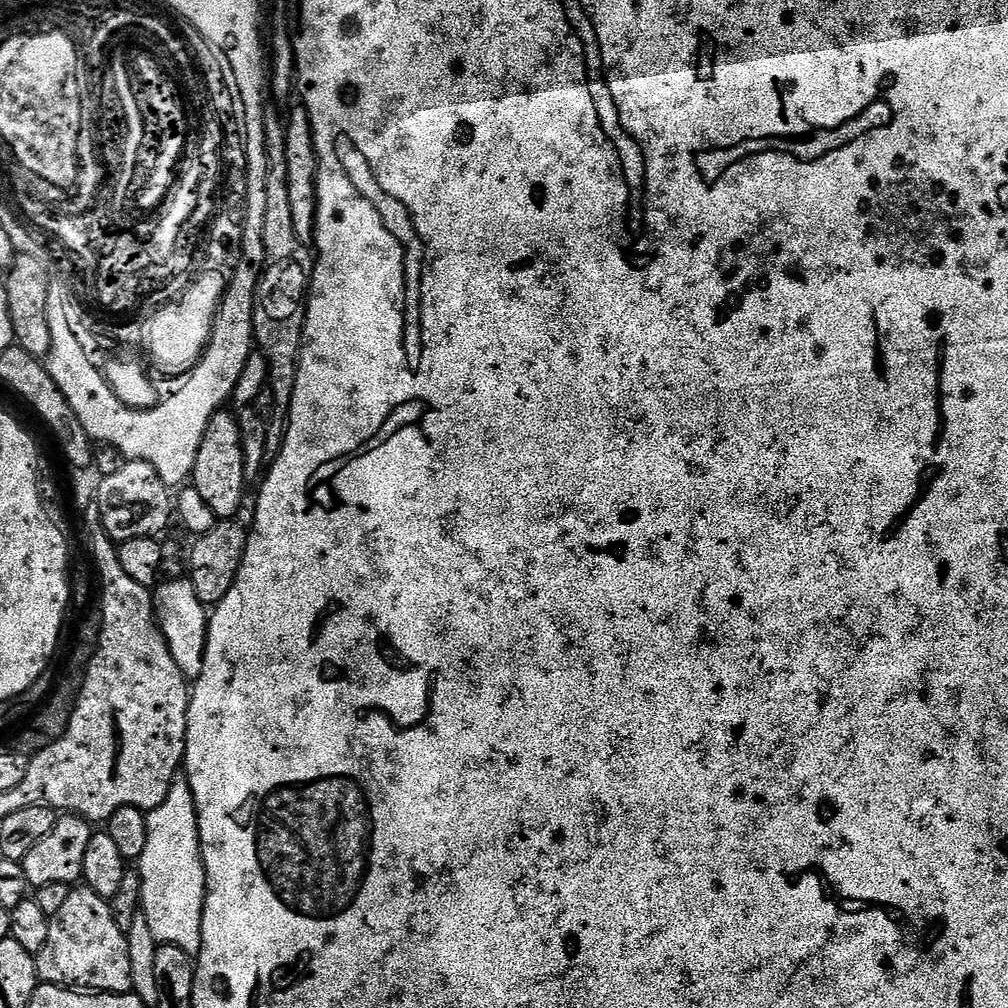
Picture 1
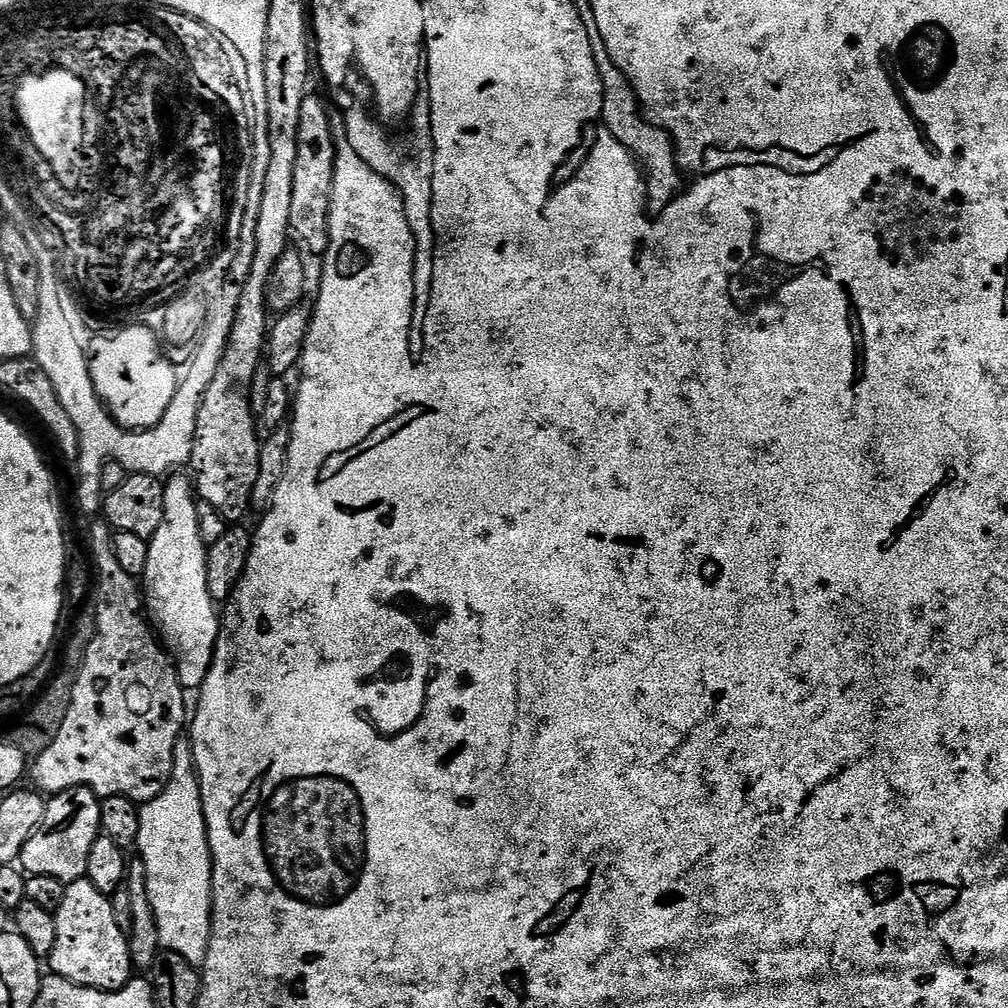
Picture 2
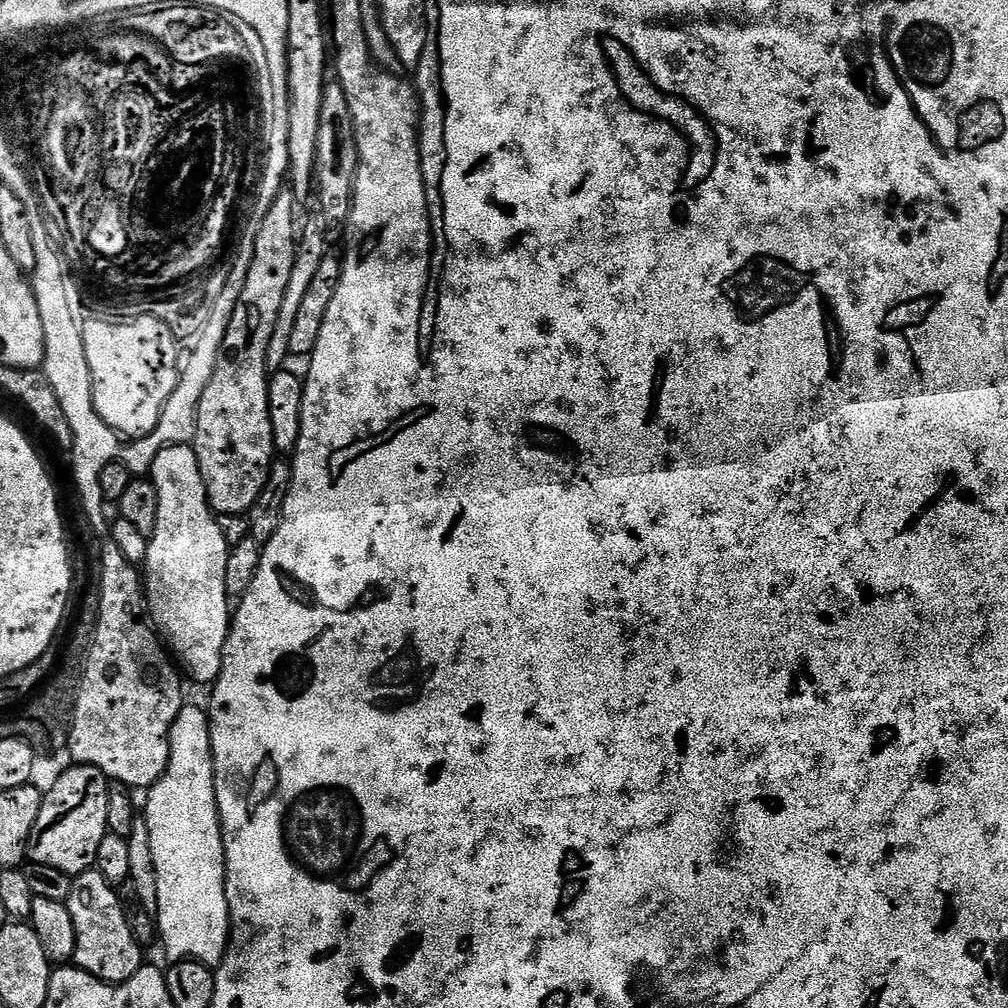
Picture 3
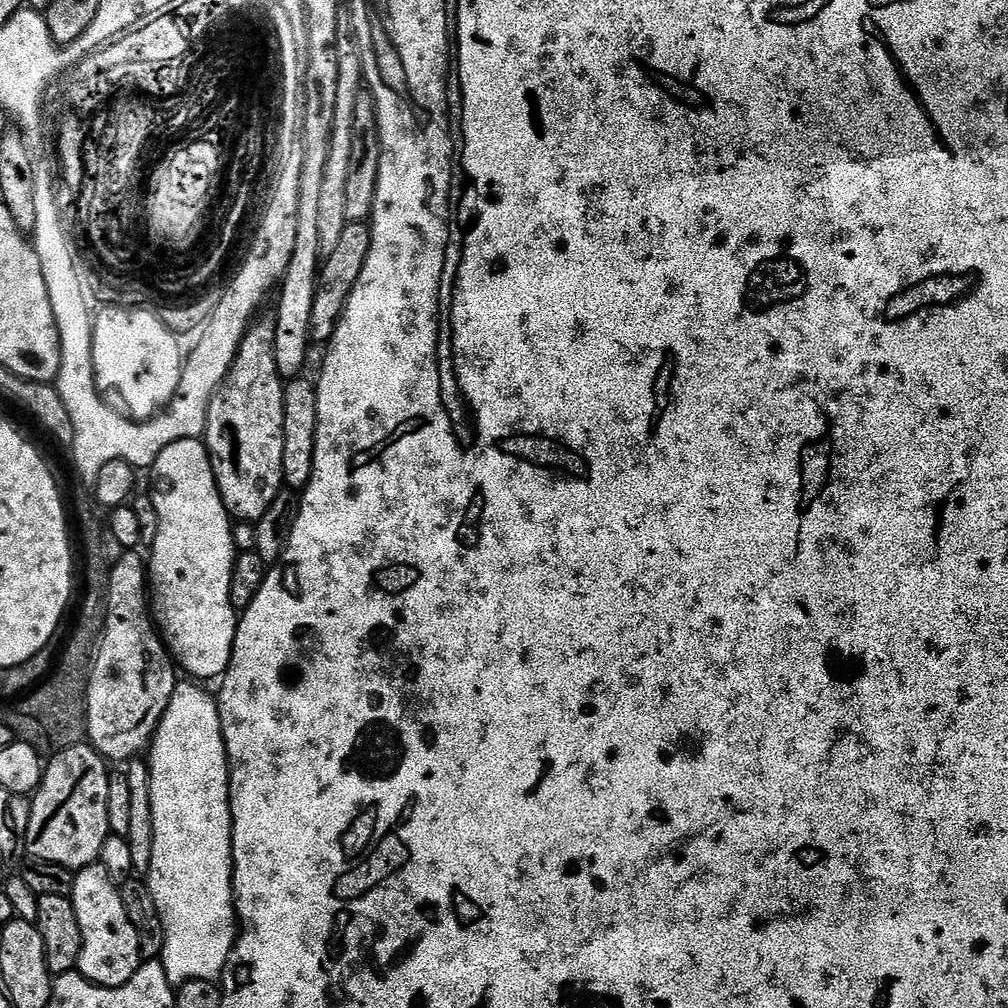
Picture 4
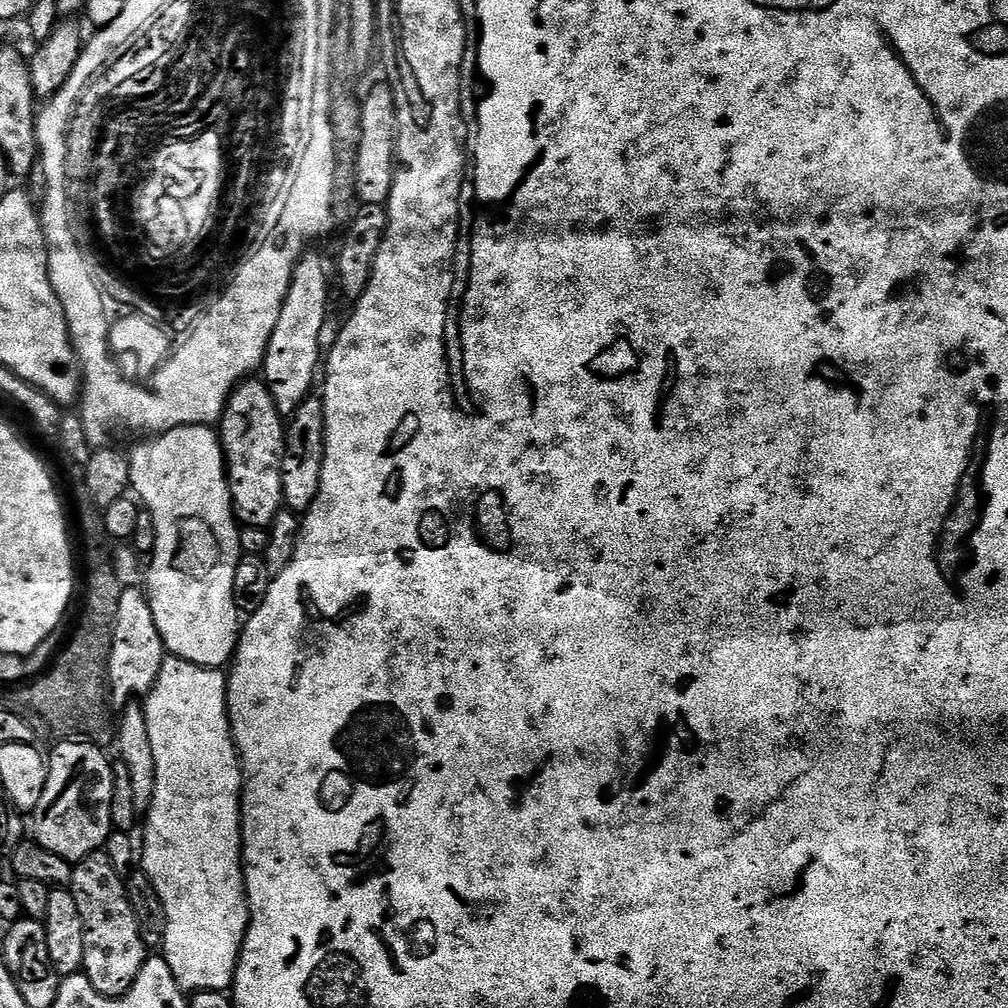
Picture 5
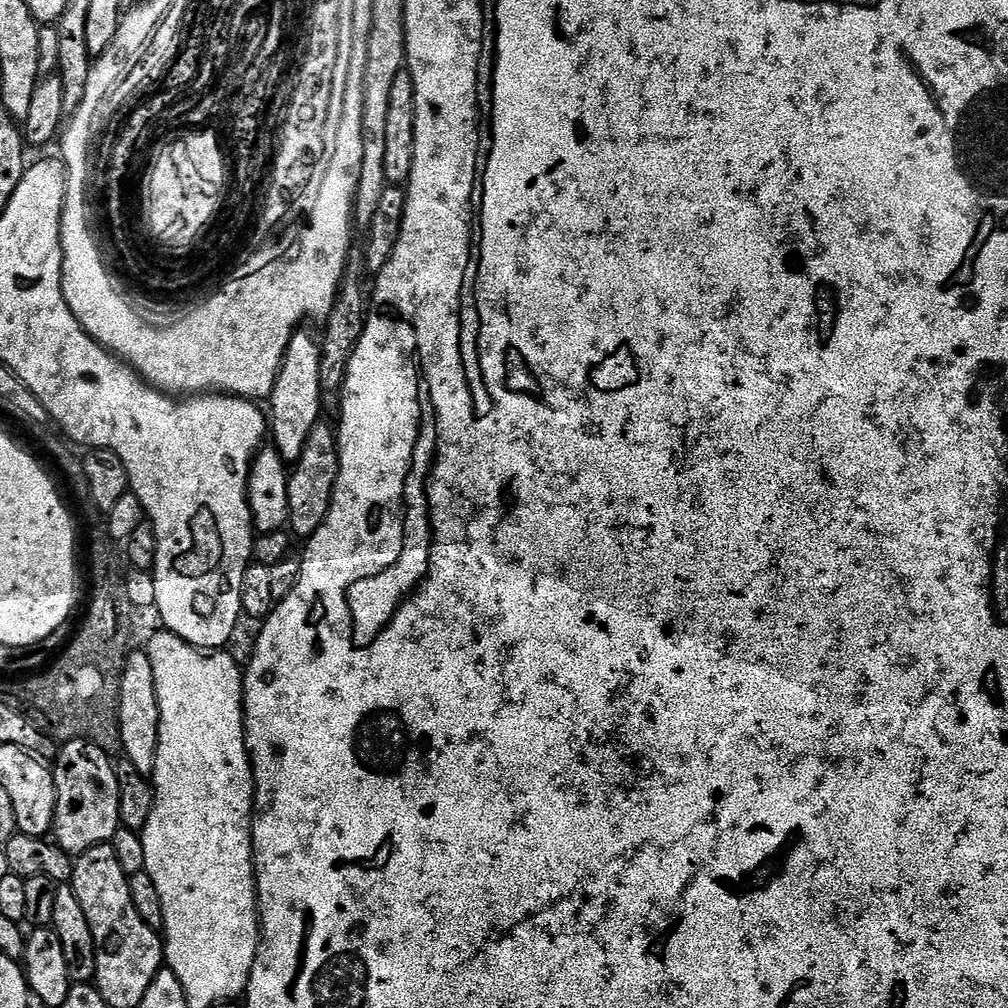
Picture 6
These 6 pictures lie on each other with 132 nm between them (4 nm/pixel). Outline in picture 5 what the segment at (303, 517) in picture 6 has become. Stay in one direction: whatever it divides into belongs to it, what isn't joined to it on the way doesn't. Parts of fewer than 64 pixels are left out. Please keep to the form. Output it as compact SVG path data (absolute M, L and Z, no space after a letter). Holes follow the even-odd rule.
M319 395L307 396L287 421L282 458L282 494L289 512L307 513L315 505L322 482L324 465L324 402Z

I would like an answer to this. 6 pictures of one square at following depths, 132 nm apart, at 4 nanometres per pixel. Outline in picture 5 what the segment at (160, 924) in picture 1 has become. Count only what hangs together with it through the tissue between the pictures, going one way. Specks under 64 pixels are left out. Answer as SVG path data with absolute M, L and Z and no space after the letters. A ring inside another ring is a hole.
M171 654L165 655L162 670L146 697L143 709L146 730L150 730L150 747L154 749L156 785L152 805L146 813L148 825L144 828L144 844L142 840L142 870L150 878L166 914L166 938L162 945L162 955L178 986L186 994L223 992L232 987L236 966L240 963L240 952L244 949L244 936L248 933L248 902L244 895L242 867L242 769L236 743L232 741L232 725L228 723L228 682L225 673L214 668L203 668Z

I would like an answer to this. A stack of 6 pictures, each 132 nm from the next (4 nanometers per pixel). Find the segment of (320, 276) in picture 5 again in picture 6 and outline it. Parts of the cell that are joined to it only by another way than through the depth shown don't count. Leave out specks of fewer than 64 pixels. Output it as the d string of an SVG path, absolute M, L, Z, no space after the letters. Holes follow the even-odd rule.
M297 330L290 338L270 397L270 440L278 455L286 462L295 462L300 457L302 446L306 446L306 438L310 438L310 430L314 430L314 426L322 420L320 346L317 337L304 331Z

